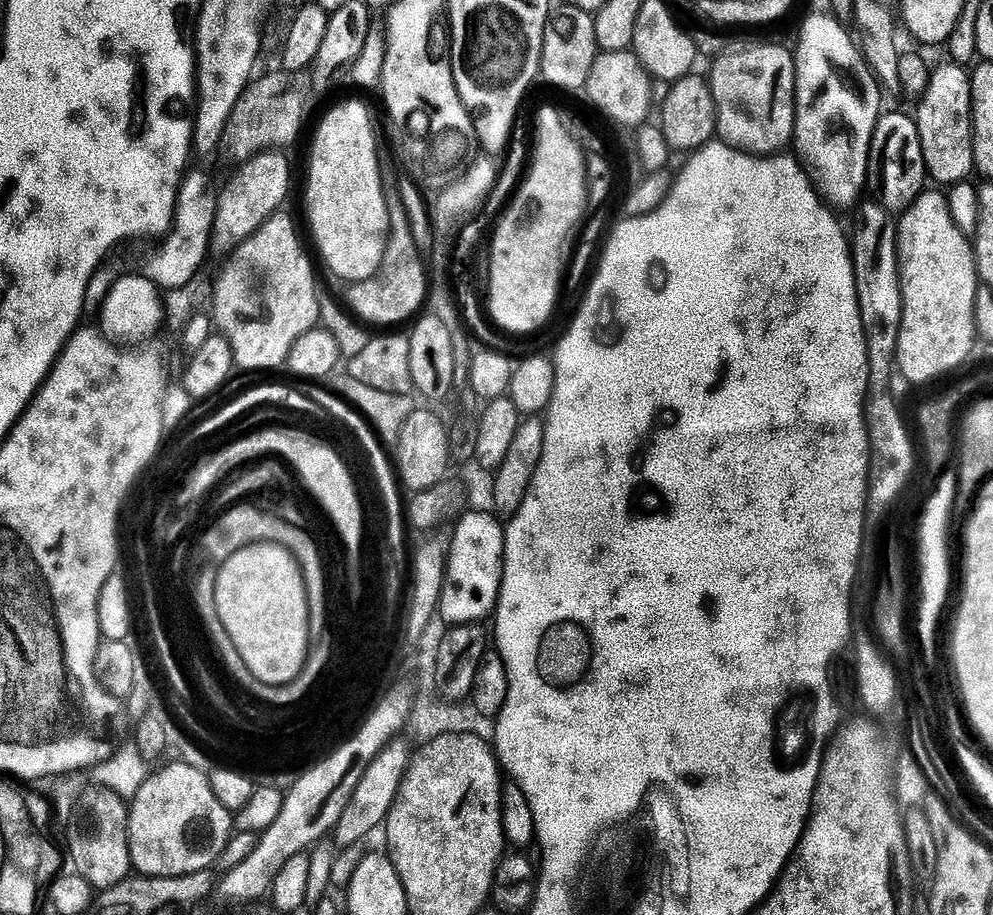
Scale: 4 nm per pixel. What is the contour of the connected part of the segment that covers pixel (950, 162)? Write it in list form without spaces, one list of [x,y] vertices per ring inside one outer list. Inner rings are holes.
[[[921,96],[916,106],[914,119],[918,126],[918,138],[922,138],[922,158],[926,158],[931,183],[936,186],[965,183],[968,175],[976,172],[972,100],[926,100]]]

